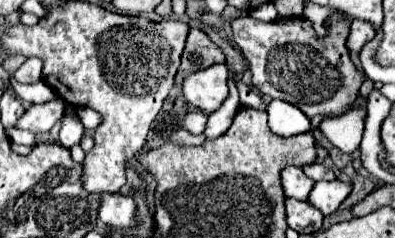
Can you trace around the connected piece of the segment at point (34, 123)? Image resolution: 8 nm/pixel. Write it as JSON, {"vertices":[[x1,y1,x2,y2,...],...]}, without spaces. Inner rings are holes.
{"vertices":[[54,99,50,103,28,107,28,111,20,117,16,127,32,131,36,135,38,133,48,133,54,127,54,123,62,119,62,115,64,115,64,101]]}

